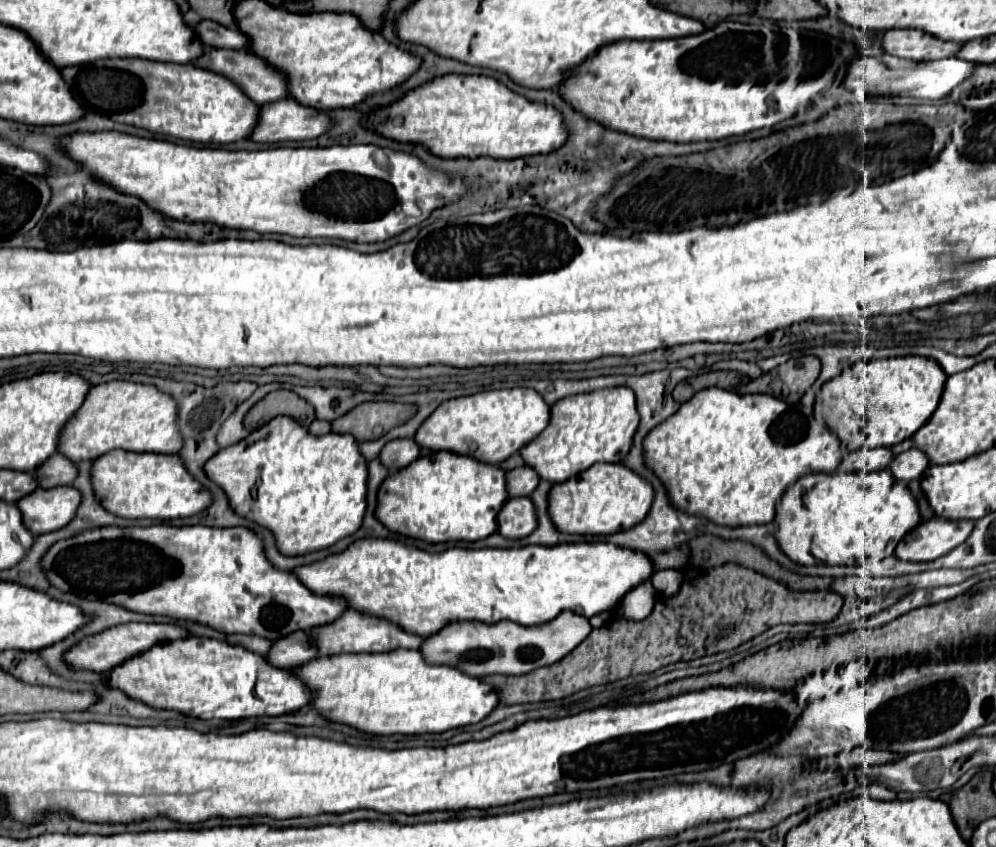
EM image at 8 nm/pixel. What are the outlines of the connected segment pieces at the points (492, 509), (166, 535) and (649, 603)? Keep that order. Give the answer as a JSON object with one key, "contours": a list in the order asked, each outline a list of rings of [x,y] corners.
{"contours":[[[[432,452],[388,474],[378,488],[376,518],[390,532],[438,542],[474,542],[496,532],[496,516],[508,500],[506,472],[454,452]]],[[[156,524],[156,526],[148,526],[148,528],[118,528],[118,526],[102,526],[98,530],[86,530],[82,534],[76,534],[74,538],[66,538],[66,540],[58,540],[54,542],[54,546],[50,546],[46,550],[46,554],[40,560],[42,572],[46,574],[48,582],[66,592],[68,584],[70,590],[82,598],[88,600],[104,600],[110,604],[118,604],[122,608],[134,610],[134,612],[142,612],[142,614],[160,614],[160,616],[168,616],[174,620],[190,620],[190,622],[198,622],[204,626],[210,626],[218,632],[224,634],[250,634],[250,636],[262,636],[268,640],[276,640],[276,638],[284,638],[296,630],[310,630],[314,626],[322,626],[328,622],[334,622],[338,618],[338,614],[342,614],[346,610],[346,602],[342,602],[342,598],[330,598],[330,596],[316,596],[312,594],[304,584],[300,584],[294,574],[290,572],[282,572],[276,570],[274,566],[270,566],[270,562],[266,560],[264,552],[262,552],[262,540],[246,530],[246,528],[210,528],[210,526],[168,526],[168,524]]],[[[650,582],[638,584],[634,590],[624,594],[618,616],[628,618],[628,620],[644,620],[654,606],[654,594],[656,592]]]]}

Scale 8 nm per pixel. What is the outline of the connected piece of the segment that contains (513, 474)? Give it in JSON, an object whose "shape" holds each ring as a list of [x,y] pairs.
{"shape":[[[520,466],[508,472],[508,490],[510,498],[514,496],[530,496],[538,486],[540,478],[530,466]]]}

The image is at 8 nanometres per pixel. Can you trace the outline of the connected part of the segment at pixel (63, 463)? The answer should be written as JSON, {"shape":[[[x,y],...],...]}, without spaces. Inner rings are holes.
{"shape":[[[54,454],[54,458],[48,458],[34,470],[34,478],[40,488],[54,488],[54,486],[64,486],[72,484],[76,478],[76,466],[62,454]]]}

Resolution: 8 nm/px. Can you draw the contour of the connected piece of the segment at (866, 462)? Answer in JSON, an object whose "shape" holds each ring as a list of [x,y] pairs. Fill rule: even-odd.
{"shape":[[[874,448],[874,450],[858,450],[848,454],[842,464],[840,470],[852,472],[852,470],[860,470],[860,472],[876,472],[876,470],[884,470],[888,468],[892,460],[892,452],[888,448]]]}

